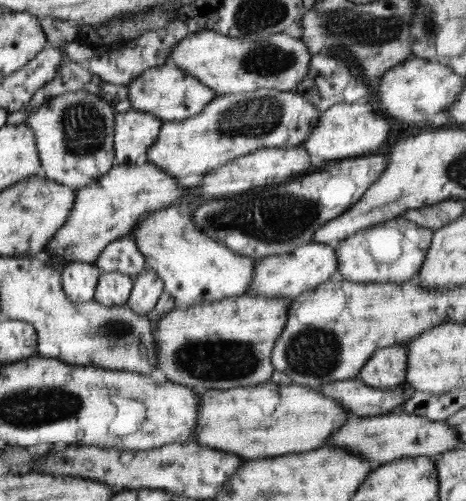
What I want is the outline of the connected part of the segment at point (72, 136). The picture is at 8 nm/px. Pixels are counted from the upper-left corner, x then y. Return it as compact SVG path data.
M83 90L70 91L53 97L35 111L28 110L28 112L28 118L24 123L33 129L36 135L43 175L51 181L60 182L61 185L77 190L96 181L97 175L101 177L111 171L111 163L116 159L116 153L113 153L113 125L116 125L116 121L113 121L115 115L111 113L111 105L100 97Z

